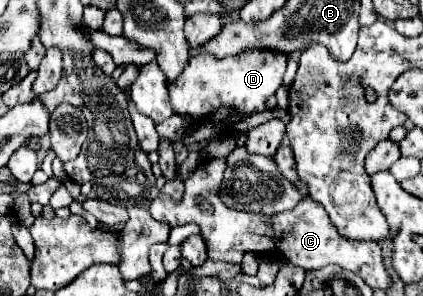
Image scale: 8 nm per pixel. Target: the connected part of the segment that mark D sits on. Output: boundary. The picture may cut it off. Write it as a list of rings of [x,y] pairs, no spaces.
[[[250,48],[238,54],[236,58],[216,58],[214,54],[198,54],[192,56],[188,66],[184,68],[182,76],[170,86],[170,104],[176,114],[192,116],[196,120],[210,120],[220,122],[228,116],[228,112],[260,112],[266,110],[264,102],[282,86],[282,76],[286,72],[288,54],[276,52],[272,48]]]

